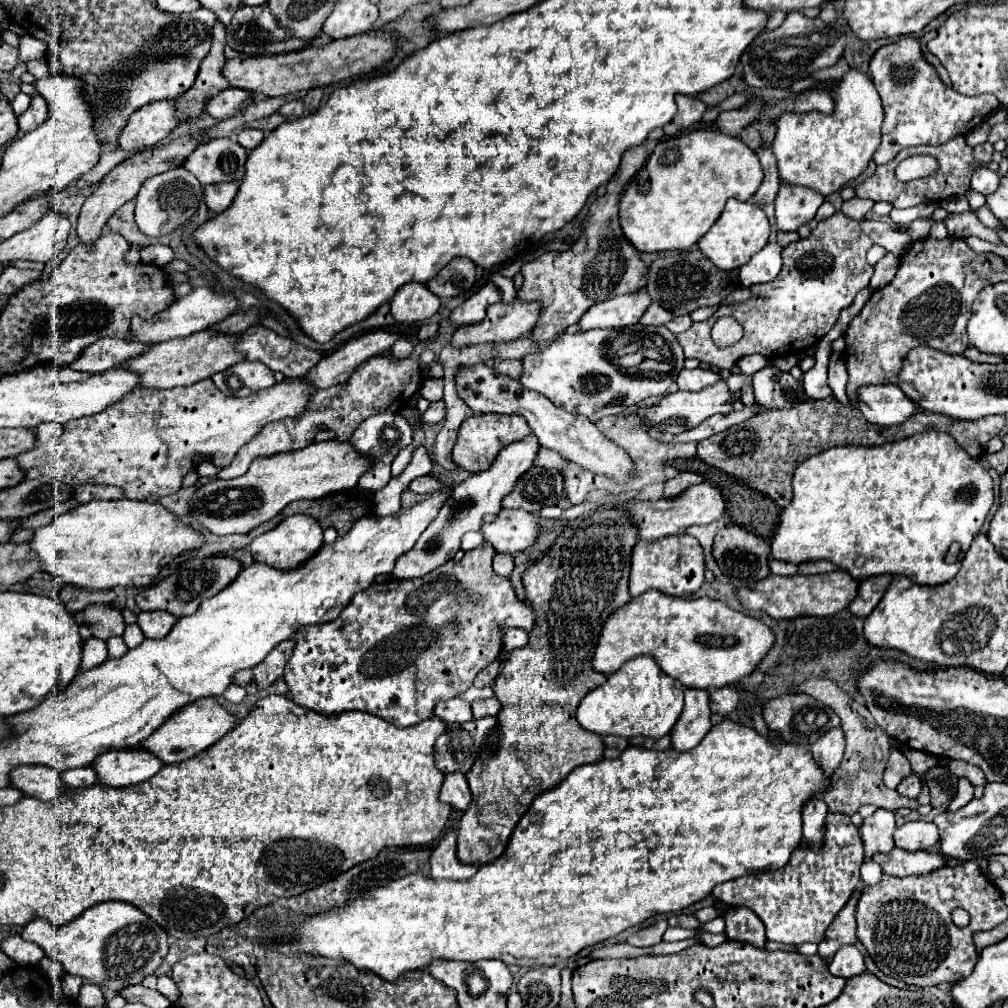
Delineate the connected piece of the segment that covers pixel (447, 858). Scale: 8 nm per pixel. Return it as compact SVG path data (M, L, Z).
M448 832L430 856L430 878L434 880L468 880L476 874L476 870L478 866L458 862L454 832Z

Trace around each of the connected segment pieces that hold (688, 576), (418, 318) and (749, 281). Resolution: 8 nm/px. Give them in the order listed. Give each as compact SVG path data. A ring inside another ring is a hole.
M690 534L668 536L668 540L658 540L656 544L636 542L630 558L630 594L640 596L642 592L654 588L672 596L688 596L696 592L704 582L704 552L700 542Z
M406 284L390 302L392 316L400 324L414 324L432 318L440 308L440 298L424 284Z
M770 242L748 264L744 264L744 268L740 268L742 286L750 288L754 284L772 282L780 274L780 266L782 266L780 252L782 252L782 248L776 242Z

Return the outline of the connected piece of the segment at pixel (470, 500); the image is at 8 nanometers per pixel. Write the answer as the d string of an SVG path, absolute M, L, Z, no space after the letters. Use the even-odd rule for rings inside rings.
M534 434L526 436L520 442L512 442L508 444L502 454L498 454L496 462L482 472L472 474L468 480L464 480L462 484L458 484L454 488L452 498L448 500L448 504L444 504L444 508L440 510L440 514L436 516L436 520L422 532L420 540L414 544L414 548L406 554L400 556L400 560L396 560L396 566L392 570L392 576L398 580L408 580L408 578L422 578L428 572L436 570L436 566L442 566L444 562L448 562L450 558L454 558L454 554L460 550L460 538L470 532L470 530L480 530L482 526L482 518L486 514L494 514L500 512L500 500L514 488L516 480L536 462L540 444L536 440Z

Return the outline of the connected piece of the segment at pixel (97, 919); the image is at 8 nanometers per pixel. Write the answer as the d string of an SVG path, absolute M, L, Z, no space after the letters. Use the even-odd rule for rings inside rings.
M128 902L96 904L66 926L54 926L46 918L34 918L24 926L22 938L36 942L50 958L60 960L68 974L82 976L114 992L130 984L140 984L144 976L154 974L168 954L166 930ZM110 968L114 968L114 980L110 980Z

